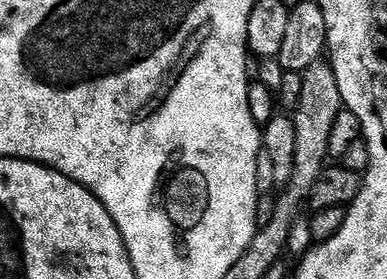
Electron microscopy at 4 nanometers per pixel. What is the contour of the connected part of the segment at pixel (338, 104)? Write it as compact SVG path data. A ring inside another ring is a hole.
M319 61L303 72L304 92L301 93L300 108L293 112L295 127L295 159L293 176L286 186L288 203L296 203L300 195L308 195L308 191L318 181L318 172L324 170L329 158L328 142L334 129L334 121L340 116L344 107L342 93L338 93L338 81L327 62Z

